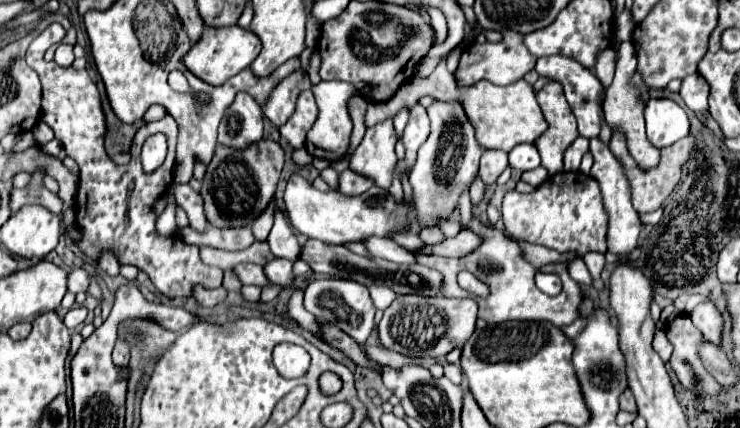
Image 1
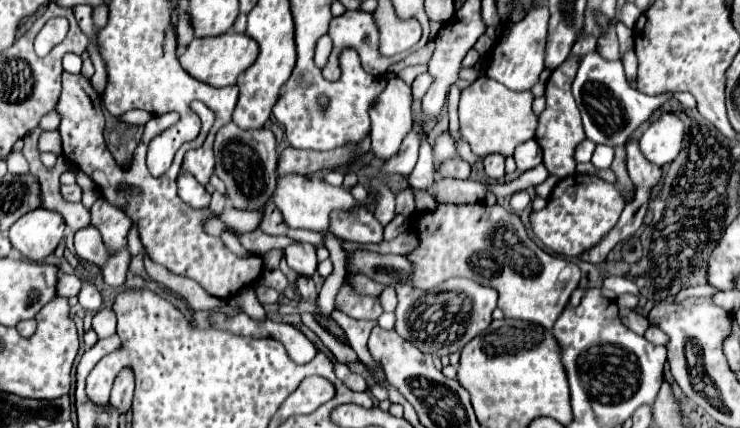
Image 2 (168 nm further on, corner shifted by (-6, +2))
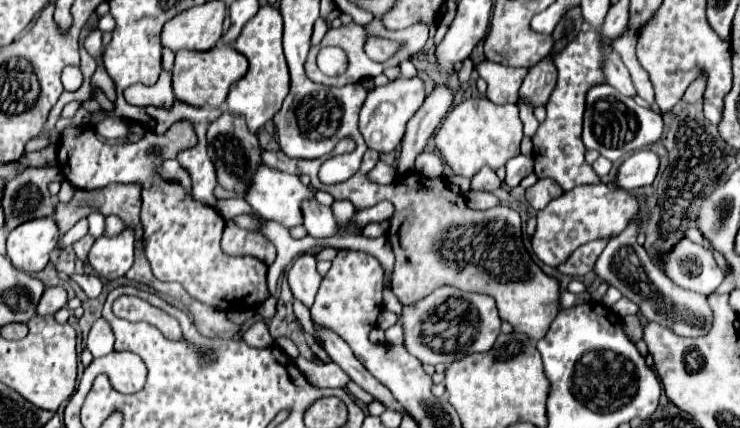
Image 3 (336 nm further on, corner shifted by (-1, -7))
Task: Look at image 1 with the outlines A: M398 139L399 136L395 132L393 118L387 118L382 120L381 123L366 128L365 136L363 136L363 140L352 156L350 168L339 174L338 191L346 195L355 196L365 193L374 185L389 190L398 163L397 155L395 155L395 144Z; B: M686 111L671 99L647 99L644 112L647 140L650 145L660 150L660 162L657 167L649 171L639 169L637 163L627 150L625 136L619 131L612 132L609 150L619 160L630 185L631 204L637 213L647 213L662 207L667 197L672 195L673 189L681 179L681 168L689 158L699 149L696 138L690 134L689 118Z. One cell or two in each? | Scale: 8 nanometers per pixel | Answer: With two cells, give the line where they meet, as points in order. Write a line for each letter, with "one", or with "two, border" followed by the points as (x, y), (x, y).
A: two, border (350, 168), (368, 176), (374, 184)
B: two, border (689, 134), (674, 142), (660, 150)

